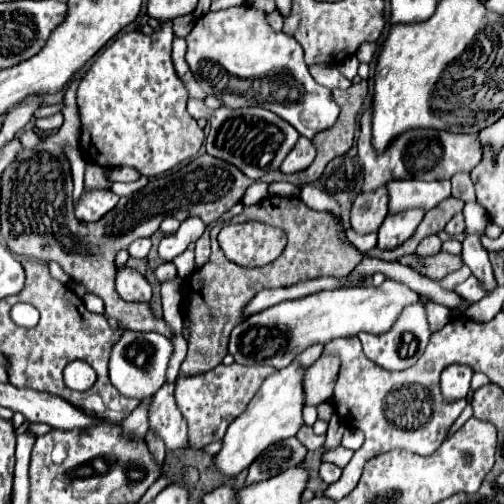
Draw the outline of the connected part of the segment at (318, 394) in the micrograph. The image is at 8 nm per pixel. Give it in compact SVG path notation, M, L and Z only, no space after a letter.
M320 356L306 370L306 378L304 378L306 404L318 406L320 402L326 402L332 396L332 388L336 384L338 368L340 368L338 356Z

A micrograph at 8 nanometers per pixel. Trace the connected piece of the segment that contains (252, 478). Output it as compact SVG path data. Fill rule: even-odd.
M288 438L278 444L268 446L248 468L246 476L246 486L268 480L300 462L306 458L306 448L298 442L298 438Z

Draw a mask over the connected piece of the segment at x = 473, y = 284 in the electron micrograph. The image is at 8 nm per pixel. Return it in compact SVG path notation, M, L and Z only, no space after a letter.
M470 276L466 282L458 284L458 286L454 288L454 292L456 292L460 298L464 298L466 302L470 302L470 304L482 300L482 298L488 294L488 292L482 288L482 284L480 284L474 276Z

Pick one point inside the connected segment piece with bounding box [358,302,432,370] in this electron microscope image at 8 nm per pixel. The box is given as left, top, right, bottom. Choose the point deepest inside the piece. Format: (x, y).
(400, 347)

